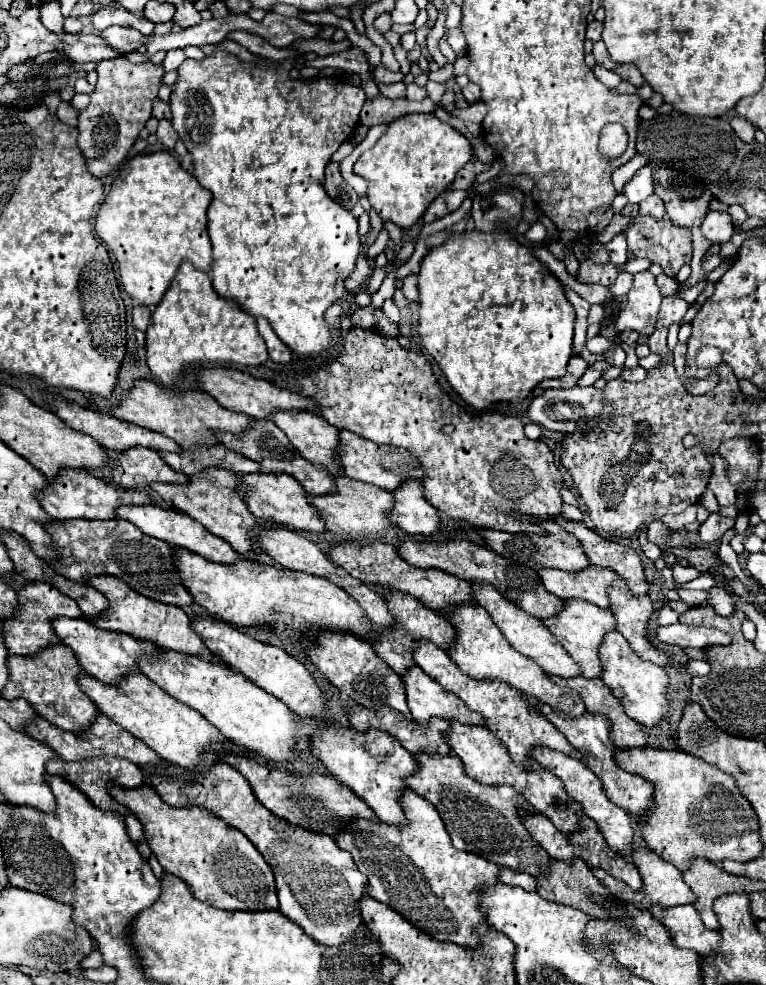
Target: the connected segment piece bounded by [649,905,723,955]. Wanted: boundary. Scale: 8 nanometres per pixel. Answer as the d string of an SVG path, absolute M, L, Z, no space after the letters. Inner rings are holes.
M659 905L649 909L657 921L661 921L675 941L675 945L685 949L695 949L703 955L715 955L721 945L721 933L711 931L699 921L699 913L693 905L681 905L673 909L659 909Z

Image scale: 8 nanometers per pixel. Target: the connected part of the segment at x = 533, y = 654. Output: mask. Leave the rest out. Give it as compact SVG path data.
M473 583L471 585L475 591L475 601L491 615L491 619L495 621L495 625L503 631L505 639L523 655L531 657L537 665L541 665L549 675L557 675L557 677L579 677L579 665L575 665L575 661L571 659L571 655L563 649L563 645L559 645L559 641L555 641L553 633L543 625L543 621L535 619L533 615L525 613L523 609L519 609L517 605L511 605L511 601L507 601L495 587L487 585L487 583Z

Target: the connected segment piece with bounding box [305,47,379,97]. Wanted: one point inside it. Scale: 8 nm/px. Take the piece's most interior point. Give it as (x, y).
(353, 60)

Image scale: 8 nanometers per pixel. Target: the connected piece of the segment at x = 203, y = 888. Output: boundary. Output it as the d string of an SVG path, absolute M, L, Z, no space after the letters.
M111 785L109 791L117 803L131 809L145 825L147 843L163 869L183 879L195 897L227 911L279 909L273 871L263 855L257 853L255 845L239 829L229 827L225 821L213 817L201 807L171 807L161 801L159 793L151 785L141 785L139 789Z

